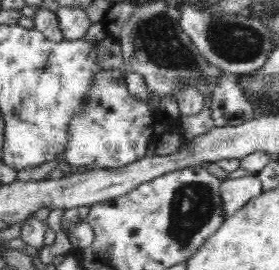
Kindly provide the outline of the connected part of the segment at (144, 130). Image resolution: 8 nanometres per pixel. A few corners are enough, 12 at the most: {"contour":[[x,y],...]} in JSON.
{"contour":[[123,72],[91,78],[64,160],[119,170],[180,119],[149,110]]}

